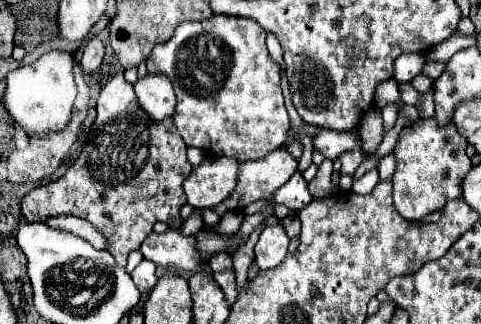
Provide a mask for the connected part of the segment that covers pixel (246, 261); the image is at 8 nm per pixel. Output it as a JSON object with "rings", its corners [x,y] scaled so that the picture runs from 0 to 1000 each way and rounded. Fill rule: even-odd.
{"rings":[[[541,694],[528,707],[528,719],[520,725],[520,738],[507,750],[507,762],[486,787],[486,824],[491,824],[491,886],[495,886],[495,904],[507,898],[507,880],[516,867],[511,855],[511,836],[520,824],[520,812],[528,806],[528,756],[536,744],[536,725],[545,719],[551,698]]]}

